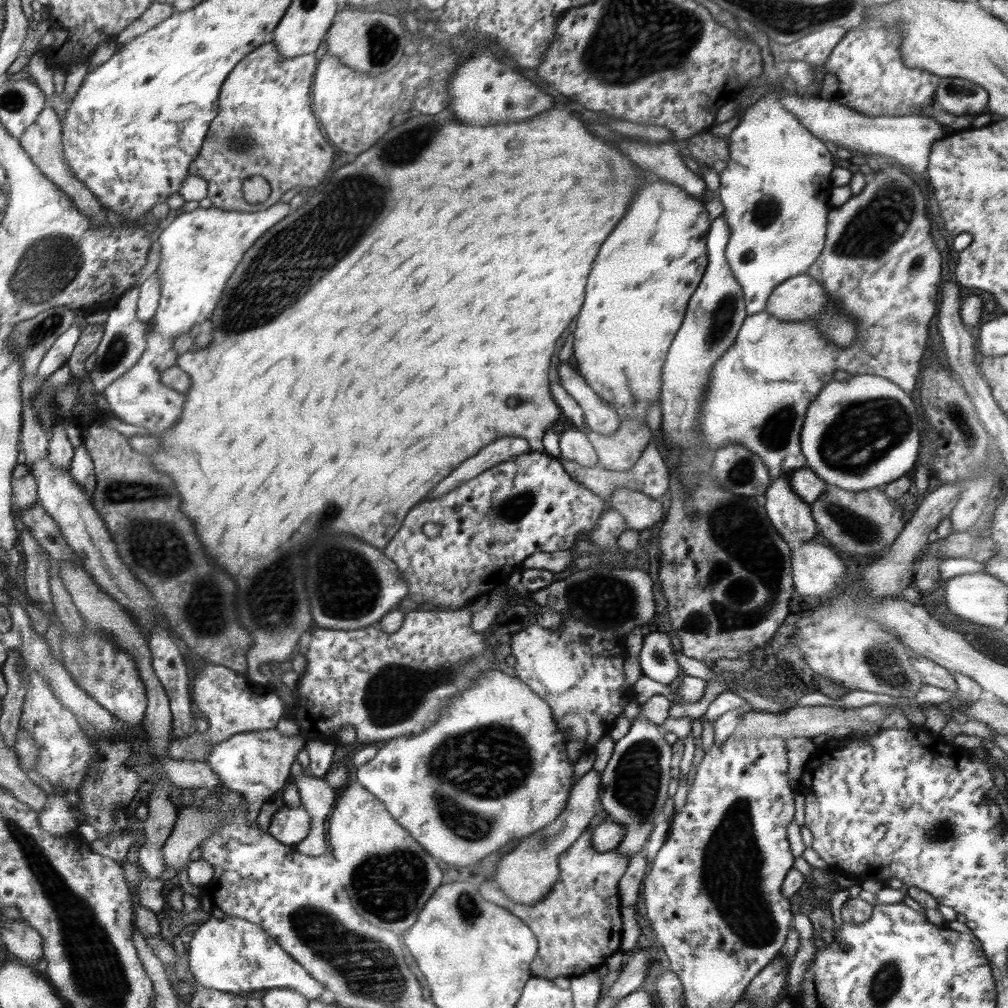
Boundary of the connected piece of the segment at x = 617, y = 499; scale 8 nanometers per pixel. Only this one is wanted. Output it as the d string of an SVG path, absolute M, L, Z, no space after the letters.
M628 488L616 490L609 502L612 510L624 516L628 529L638 531L650 529L654 524L660 522L664 514L662 501Z

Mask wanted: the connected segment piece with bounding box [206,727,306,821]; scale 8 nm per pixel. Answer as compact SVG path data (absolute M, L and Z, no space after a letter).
M273 727L270 730L241 732L221 743L214 743L206 757L206 764L218 776L222 786L240 793L248 802L247 817L250 821L256 820L261 806L268 800L282 793L290 766L294 763L298 753L305 748L306 740L303 736L284 736Z

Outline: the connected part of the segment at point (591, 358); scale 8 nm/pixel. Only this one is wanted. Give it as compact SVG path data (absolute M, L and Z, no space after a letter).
M653 179L634 196L626 216L606 238L592 264L584 306L576 318L574 360L588 386L615 409L621 420L630 416L646 423L649 405L659 399L661 369L668 347L681 327L688 301L706 268L706 232L709 230L706 202L688 196L680 186Z

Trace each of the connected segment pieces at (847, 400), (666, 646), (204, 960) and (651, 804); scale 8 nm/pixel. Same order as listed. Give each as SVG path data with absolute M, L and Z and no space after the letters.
M852 375L844 382L832 379L806 410L799 440L806 468L815 472L826 485L851 492L885 486L900 476L908 475L917 461L920 446L917 409L910 394L880 376Z
M646 631L641 648L641 674L660 684L673 685L679 678L676 650L672 646L674 639L666 633Z
M225 916L222 919L210 917L202 922L194 933L190 946L183 960L184 973L187 974L196 987L210 988L216 991L247 996L258 990L284 988L299 992L307 999L317 999L325 987L312 979L312 976L302 968L277 942L260 928L260 925L243 919Z
M639 715L632 720L628 733L614 743L614 751L600 775L600 801L607 818L624 825L624 839L616 848L625 856L635 856L656 827L658 813L662 811L668 796L671 780L670 759L672 748L664 738L660 726Z

